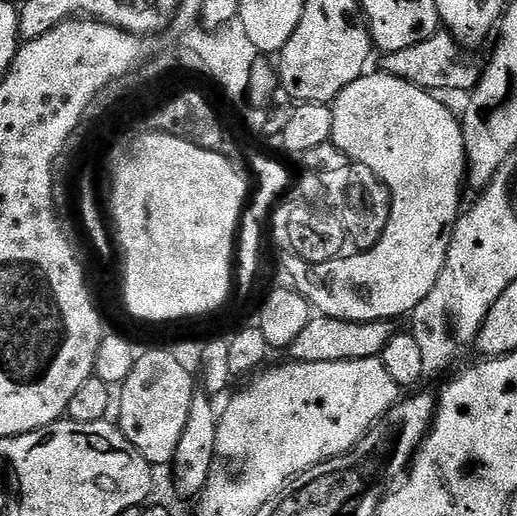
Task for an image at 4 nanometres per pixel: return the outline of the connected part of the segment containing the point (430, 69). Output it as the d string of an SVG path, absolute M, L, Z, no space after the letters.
M440 30L432 38L424 42L416 42L416 46L408 46L405 50L385 53L381 57L381 71L390 76L404 78L416 86L425 88L428 92L443 94L442 92L463 92L469 94L478 85L482 76L483 65L474 61L473 51L467 50L449 32Z

